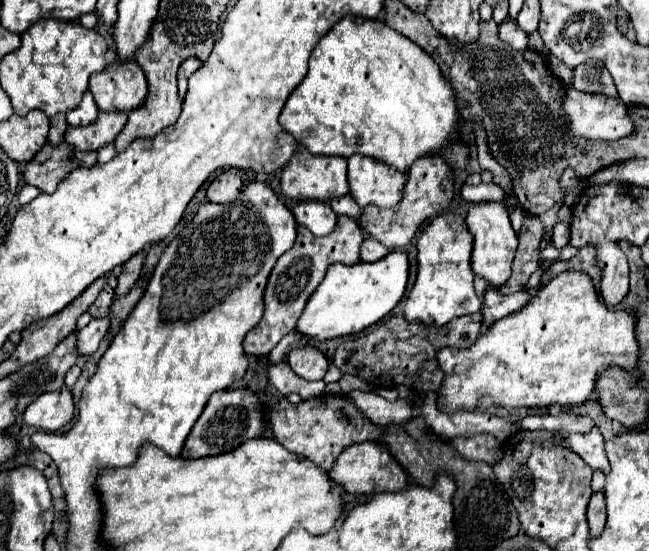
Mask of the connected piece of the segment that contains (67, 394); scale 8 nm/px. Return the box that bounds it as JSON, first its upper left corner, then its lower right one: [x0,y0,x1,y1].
[23,386,75,432]

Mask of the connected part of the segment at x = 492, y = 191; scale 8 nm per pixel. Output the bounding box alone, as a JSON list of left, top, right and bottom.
[461,183,504,203]

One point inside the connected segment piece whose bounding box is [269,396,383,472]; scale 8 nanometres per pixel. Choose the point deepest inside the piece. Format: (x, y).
(320, 429)

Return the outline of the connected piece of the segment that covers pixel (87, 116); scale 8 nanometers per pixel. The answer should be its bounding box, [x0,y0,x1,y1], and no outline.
[67,90,97,126]

